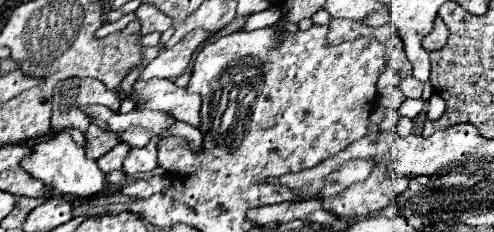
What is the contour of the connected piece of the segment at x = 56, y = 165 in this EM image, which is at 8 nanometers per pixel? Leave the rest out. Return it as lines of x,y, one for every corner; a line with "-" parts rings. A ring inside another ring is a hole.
59,133
49,141
37,143
31,147
31,153
21,159
21,167
33,175
35,179
43,183
51,183
61,195
79,195
79,197
89,197
105,189
105,173
97,167
97,161
89,161
85,157
83,147
79,147
69,133

